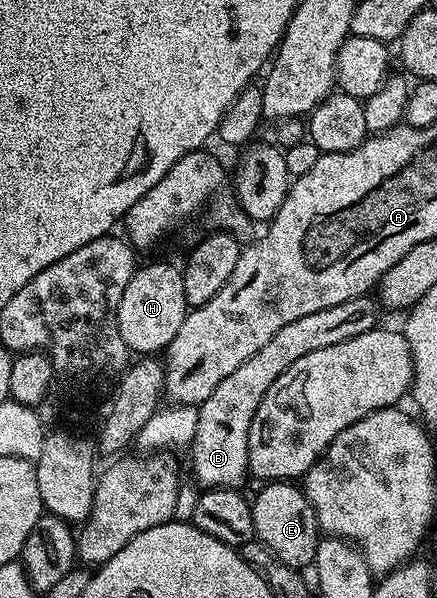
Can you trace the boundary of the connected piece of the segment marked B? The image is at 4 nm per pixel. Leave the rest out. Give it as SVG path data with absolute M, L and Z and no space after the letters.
M369 294L361 295L352 301L340 301L340 305L332 305L328 309L319 309L316 313L308 313L297 321L284 325L279 329L272 341L267 341L261 349L256 349L244 365L240 365L233 373L228 373L216 389L198 407L196 433L190 442L190 467L194 470L194 479L199 488L211 487L241 488L242 482L248 479L248 433L252 425L252 417L256 417L256 409L268 393L272 381L288 369L304 353L316 353L316 349L328 349L328 345L340 345L340 341L348 341L352 337L360 337L360 333L368 333L379 326L378 311L380 307Z

